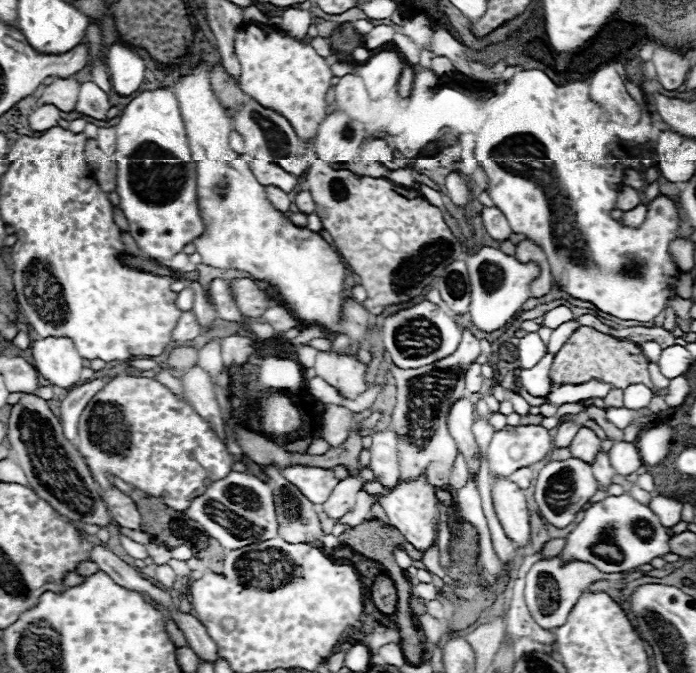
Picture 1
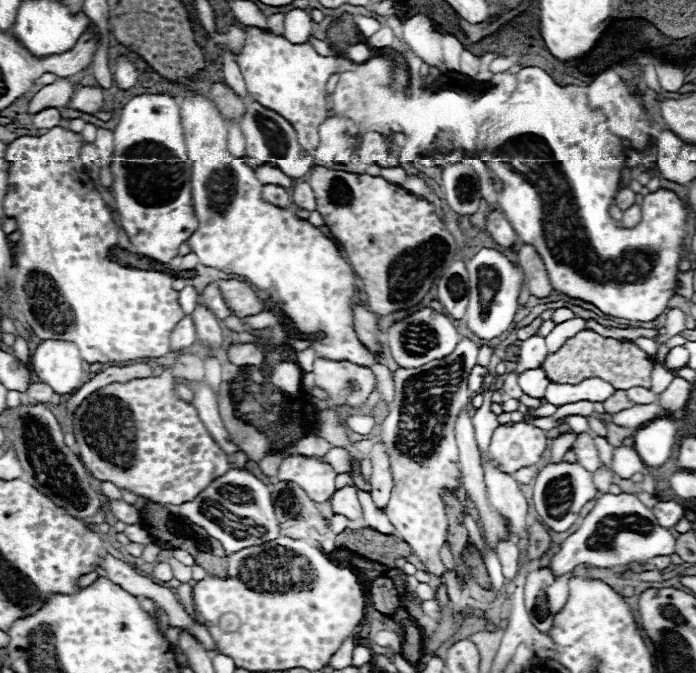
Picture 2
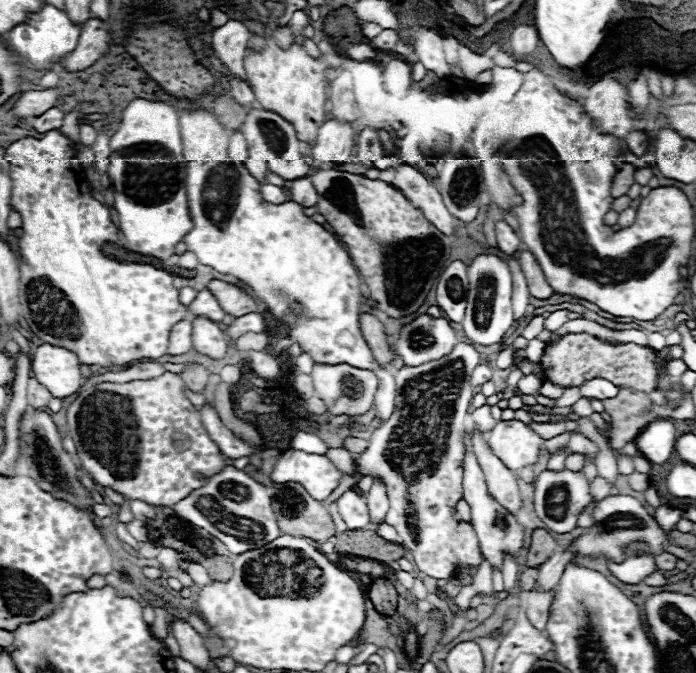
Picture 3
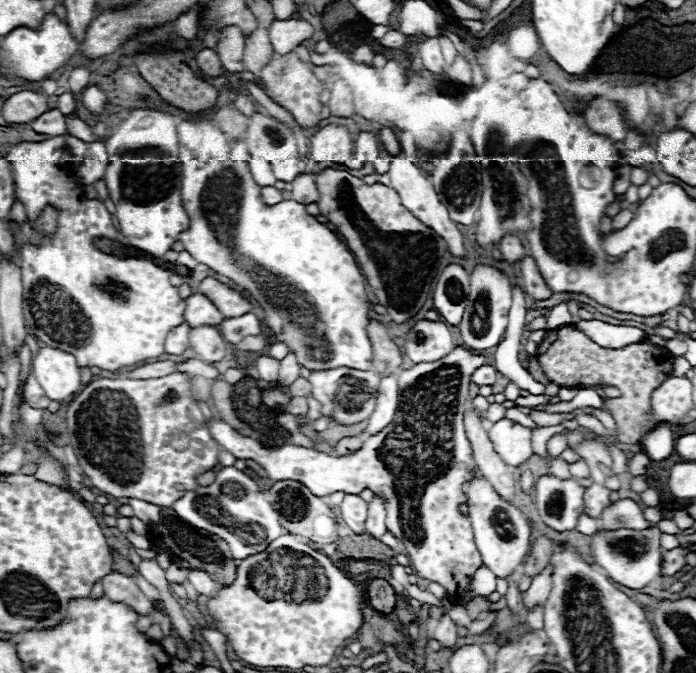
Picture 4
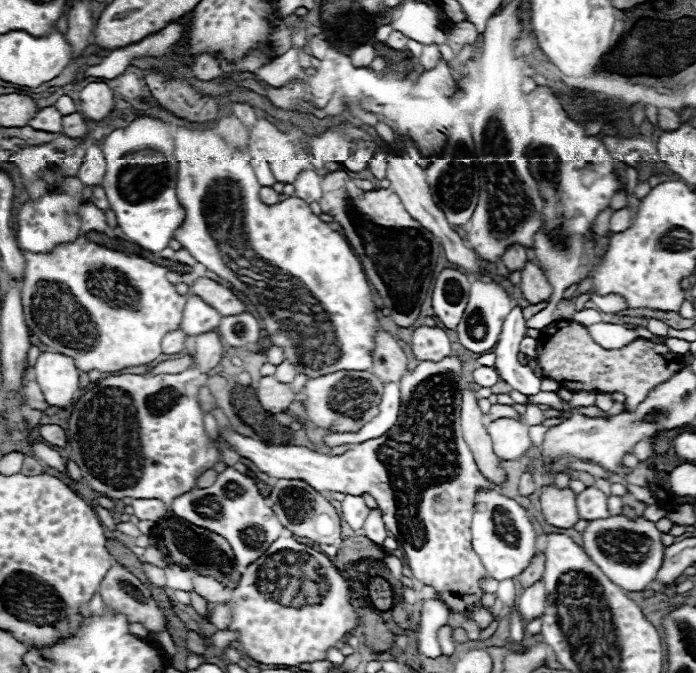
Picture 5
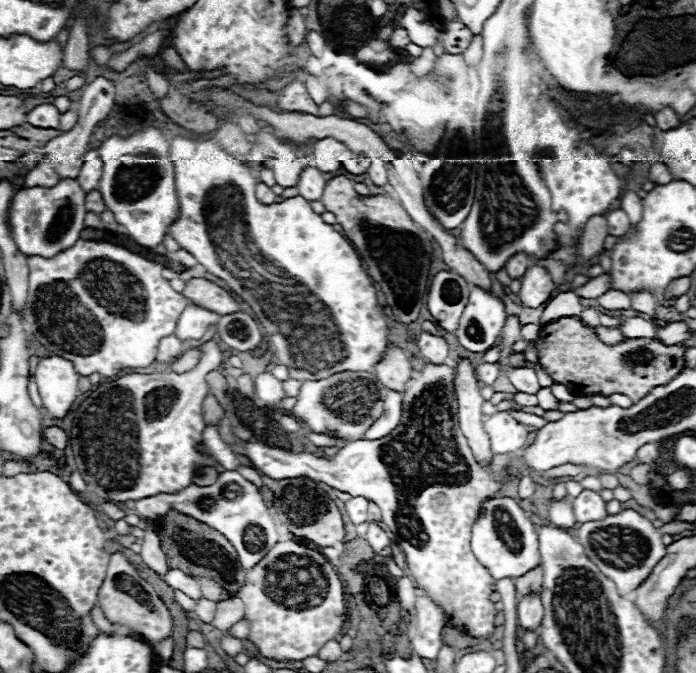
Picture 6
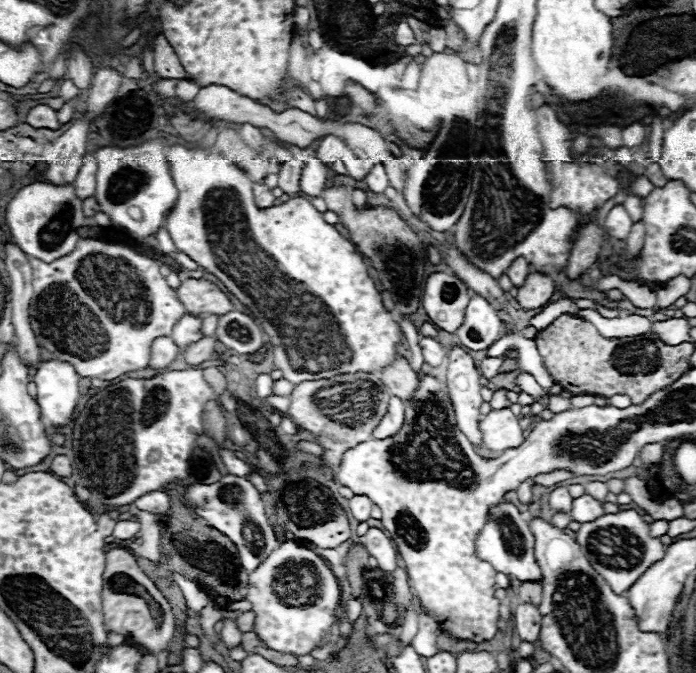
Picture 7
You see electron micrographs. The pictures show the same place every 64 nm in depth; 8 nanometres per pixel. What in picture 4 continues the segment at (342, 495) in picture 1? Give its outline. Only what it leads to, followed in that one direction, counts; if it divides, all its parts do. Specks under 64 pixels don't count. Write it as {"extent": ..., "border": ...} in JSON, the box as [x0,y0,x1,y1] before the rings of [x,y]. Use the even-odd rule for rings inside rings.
{"extent":[340,494,368,534],"border":[[[346,494],[342,504],[340,504],[340,518],[344,520],[346,526],[350,526],[356,534],[364,532],[366,524],[366,514],[368,514],[368,504],[362,500],[358,494]]]}

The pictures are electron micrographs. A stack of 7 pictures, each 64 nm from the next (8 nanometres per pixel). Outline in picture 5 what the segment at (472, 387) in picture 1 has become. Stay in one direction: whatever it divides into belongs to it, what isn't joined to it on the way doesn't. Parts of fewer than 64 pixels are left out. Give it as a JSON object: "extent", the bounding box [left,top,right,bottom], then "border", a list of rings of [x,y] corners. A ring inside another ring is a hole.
{"extent":[474,366,498,386],"border":[[[480,366],[480,368],[476,368],[474,370],[474,382],[478,384],[478,386],[494,386],[496,384],[496,380],[498,380],[498,372],[496,372],[496,368],[494,366]]]}

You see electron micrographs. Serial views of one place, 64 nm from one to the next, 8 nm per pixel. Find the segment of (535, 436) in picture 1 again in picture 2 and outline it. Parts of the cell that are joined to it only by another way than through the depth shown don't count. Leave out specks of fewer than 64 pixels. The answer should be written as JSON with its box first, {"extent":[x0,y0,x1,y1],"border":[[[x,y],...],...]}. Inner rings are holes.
{"extent":[490,424,550,474],"border":[[[504,424],[492,434],[490,458],[496,460],[496,466],[502,472],[512,474],[520,468],[536,464],[548,446],[550,440],[546,438],[544,430],[536,428],[534,424]]]}

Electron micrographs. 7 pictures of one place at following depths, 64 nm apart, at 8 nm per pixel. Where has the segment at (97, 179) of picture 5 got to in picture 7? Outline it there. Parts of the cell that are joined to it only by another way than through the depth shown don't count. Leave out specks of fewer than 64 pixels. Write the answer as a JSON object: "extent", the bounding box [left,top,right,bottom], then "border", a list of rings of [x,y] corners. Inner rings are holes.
{"extent":[74,154,98,200],"border":[[[88,154],[88,156],[84,158],[84,164],[82,164],[80,170],[78,170],[76,180],[74,180],[76,194],[78,194],[82,200],[86,200],[88,196],[94,194],[94,190],[96,190],[96,172],[98,172],[98,164],[96,164],[94,156]]]}

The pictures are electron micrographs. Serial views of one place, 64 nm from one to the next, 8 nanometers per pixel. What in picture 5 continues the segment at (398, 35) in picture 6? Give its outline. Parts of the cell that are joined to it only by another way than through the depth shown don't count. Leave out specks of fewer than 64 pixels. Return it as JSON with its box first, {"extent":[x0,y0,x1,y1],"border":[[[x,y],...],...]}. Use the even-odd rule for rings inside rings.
{"extent":[386,30,408,50],"border":[[[394,30],[394,32],[388,36],[388,40],[386,40],[386,46],[394,48],[394,50],[404,50],[404,48],[406,48],[406,42],[408,42],[408,38],[406,38],[402,32]]]}

